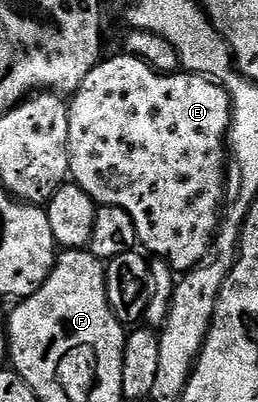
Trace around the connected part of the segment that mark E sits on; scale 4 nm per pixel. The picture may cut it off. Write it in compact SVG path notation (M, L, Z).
M128 55L120 56L106 56L98 61L68 102L69 177L92 201L96 201L98 206L123 207L123 211L127 211L127 215L131 215L135 223L140 248L146 254L166 261L169 268L174 271L188 271L208 258L213 248L213 238L217 236L217 226L221 219L221 210L227 192L227 138L229 125L233 121L233 101L229 98L229 92L225 90L224 85L206 74L184 71L158 73L146 61Z

